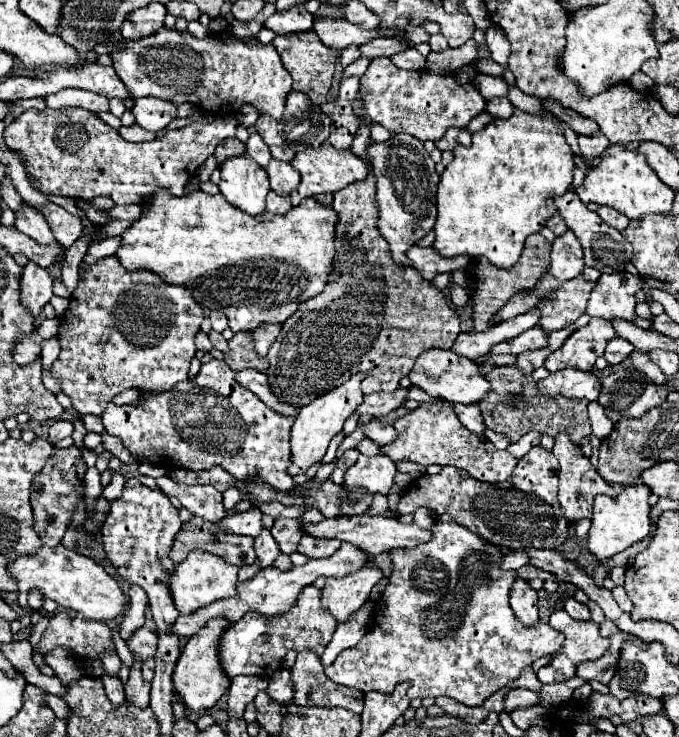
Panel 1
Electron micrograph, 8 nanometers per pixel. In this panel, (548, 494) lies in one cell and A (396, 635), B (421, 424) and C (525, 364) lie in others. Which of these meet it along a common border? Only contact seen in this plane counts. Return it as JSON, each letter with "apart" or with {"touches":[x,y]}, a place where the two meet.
{"A":{"touches":[469,530]},"B":{"touches":[480,479]},"C":"apart"}

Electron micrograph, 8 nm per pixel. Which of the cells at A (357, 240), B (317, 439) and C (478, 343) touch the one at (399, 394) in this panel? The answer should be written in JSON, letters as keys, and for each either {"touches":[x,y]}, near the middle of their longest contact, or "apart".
{"A":{"touches":[382,390]},"B":{"touches":[360,405]},"C":"apart"}

